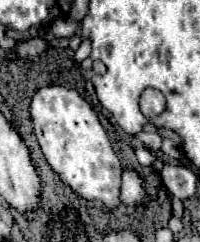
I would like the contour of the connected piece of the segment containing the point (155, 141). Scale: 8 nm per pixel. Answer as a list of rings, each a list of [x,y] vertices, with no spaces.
[[[138,132],[136,138],[138,138],[140,142],[144,142],[144,146],[150,148],[152,152],[158,152],[160,146],[162,146],[162,138],[160,138],[156,132]]]

